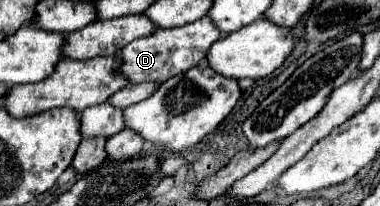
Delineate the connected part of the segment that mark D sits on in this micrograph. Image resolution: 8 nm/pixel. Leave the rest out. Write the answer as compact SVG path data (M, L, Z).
M202 17L202 19L194 21L194 23L188 23L188 25L182 25L182 27L176 27L176 29L156 29L152 35L142 37L142 39L134 39L132 43L128 43L126 47L122 47L122 49L116 53L116 59L120 61L120 65L118 65L118 69L116 69L114 73L116 73L116 75L122 75L128 83L150 83L150 81L154 81L154 83L164 83L164 81L170 79L172 75L178 75L178 73L180 73L180 71L172 65L172 55L174 55L174 51L178 51L178 49L188 49L188 51L192 51L192 59L194 59L196 65L198 65L198 61L202 61L202 59L206 57L208 45L214 43L216 39L220 39L220 37L222 37L222 33L216 31L216 27L212 27L212 23L208 23L208 17Z

